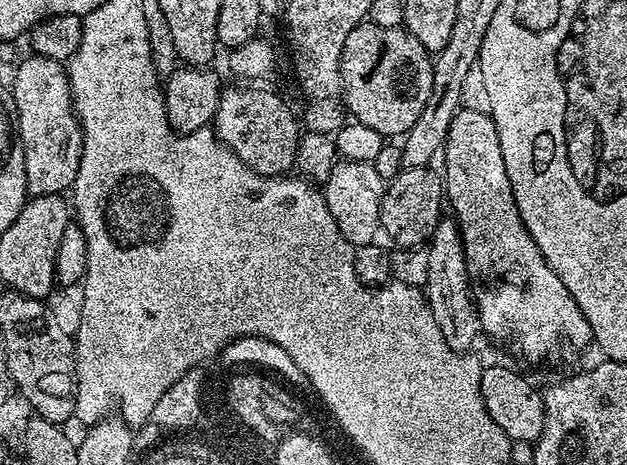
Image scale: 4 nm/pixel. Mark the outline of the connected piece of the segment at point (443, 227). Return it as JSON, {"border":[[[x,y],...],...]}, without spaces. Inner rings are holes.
{"border":[[[454,218],[440,219],[426,245],[428,278],[425,285],[427,305],[433,314],[433,322],[441,329],[445,342],[454,352],[470,353],[475,339],[480,339],[479,314],[475,311],[473,284],[467,274],[467,259],[463,239],[459,233],[459,221]]]}

